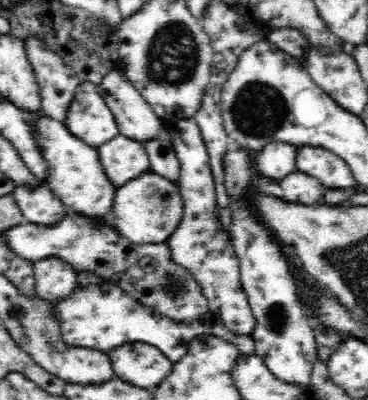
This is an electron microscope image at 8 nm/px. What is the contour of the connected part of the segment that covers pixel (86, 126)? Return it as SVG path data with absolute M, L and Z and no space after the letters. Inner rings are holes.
M92 82L77 86L64 123L71 134L95 148L119 135L113 113Z

